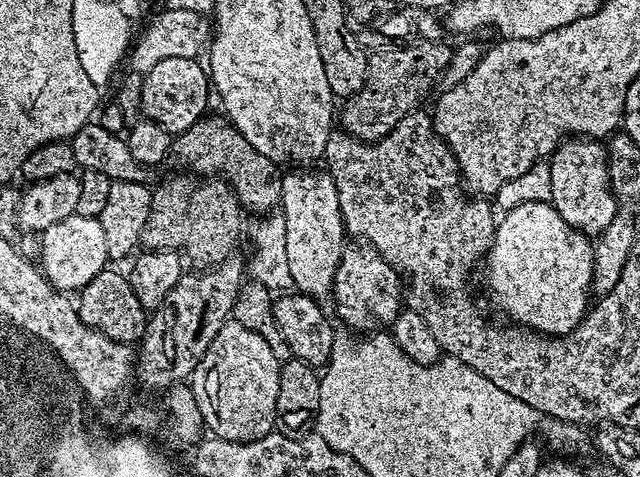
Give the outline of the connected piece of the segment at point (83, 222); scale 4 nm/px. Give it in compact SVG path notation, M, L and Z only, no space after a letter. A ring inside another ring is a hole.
M75 213L39 232L42 274L55 290L63 293L80 291L105 270L108 258L99 218Z

